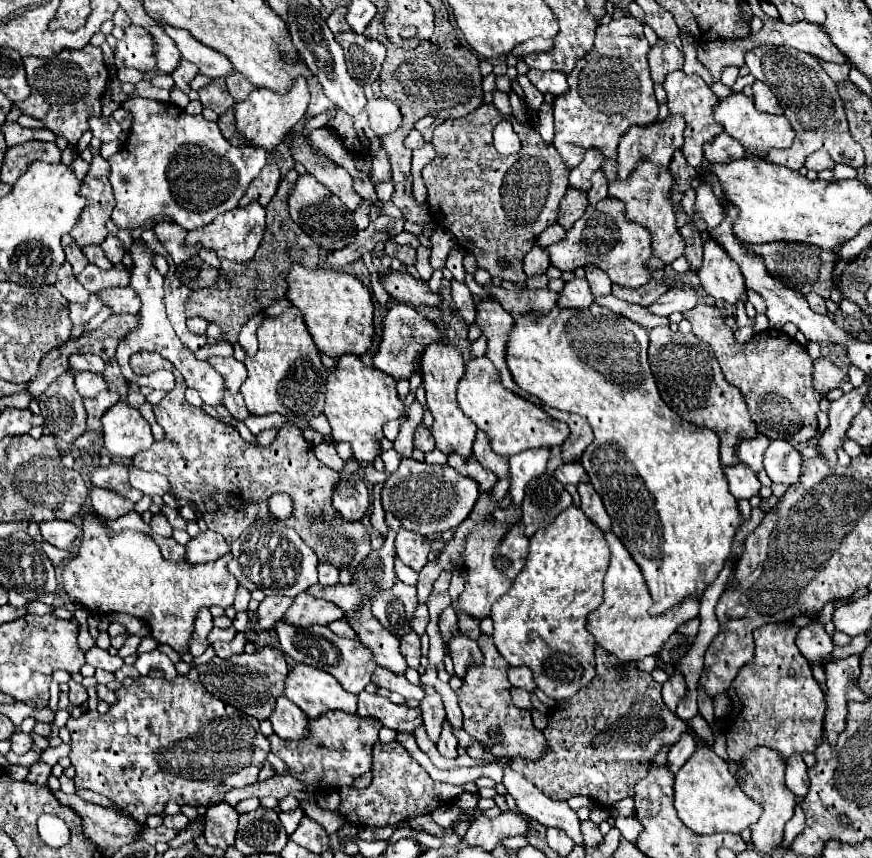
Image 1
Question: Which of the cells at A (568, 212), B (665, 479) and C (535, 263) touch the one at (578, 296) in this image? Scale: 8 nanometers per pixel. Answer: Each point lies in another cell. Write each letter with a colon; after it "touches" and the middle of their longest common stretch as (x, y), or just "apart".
A: apart
B: touches (573, 307)
C: apart

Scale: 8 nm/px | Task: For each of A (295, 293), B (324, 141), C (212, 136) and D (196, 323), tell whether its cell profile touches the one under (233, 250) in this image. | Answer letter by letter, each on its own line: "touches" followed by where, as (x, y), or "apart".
A: apart
B: apart
C: touches (213, 219)
D: apart

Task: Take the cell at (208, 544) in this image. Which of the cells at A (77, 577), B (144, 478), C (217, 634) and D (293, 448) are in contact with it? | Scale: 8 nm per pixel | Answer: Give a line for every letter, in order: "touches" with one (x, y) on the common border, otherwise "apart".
A: touches (209, 561)
B: apart
C: apart
D: touches (220, 534)

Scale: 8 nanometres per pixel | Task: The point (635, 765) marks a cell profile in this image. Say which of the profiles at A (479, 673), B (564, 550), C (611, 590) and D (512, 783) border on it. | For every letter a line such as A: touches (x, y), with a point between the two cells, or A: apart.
A: touches (538, 758)
B: touches (589, 681)
C: touches (615, 655)
D: touches (535, 785)

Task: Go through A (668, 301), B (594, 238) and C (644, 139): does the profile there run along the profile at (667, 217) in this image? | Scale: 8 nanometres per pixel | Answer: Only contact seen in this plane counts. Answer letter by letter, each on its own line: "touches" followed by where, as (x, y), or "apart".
A: apart
B: touches (639, 224)
C: touches (638, 161)

